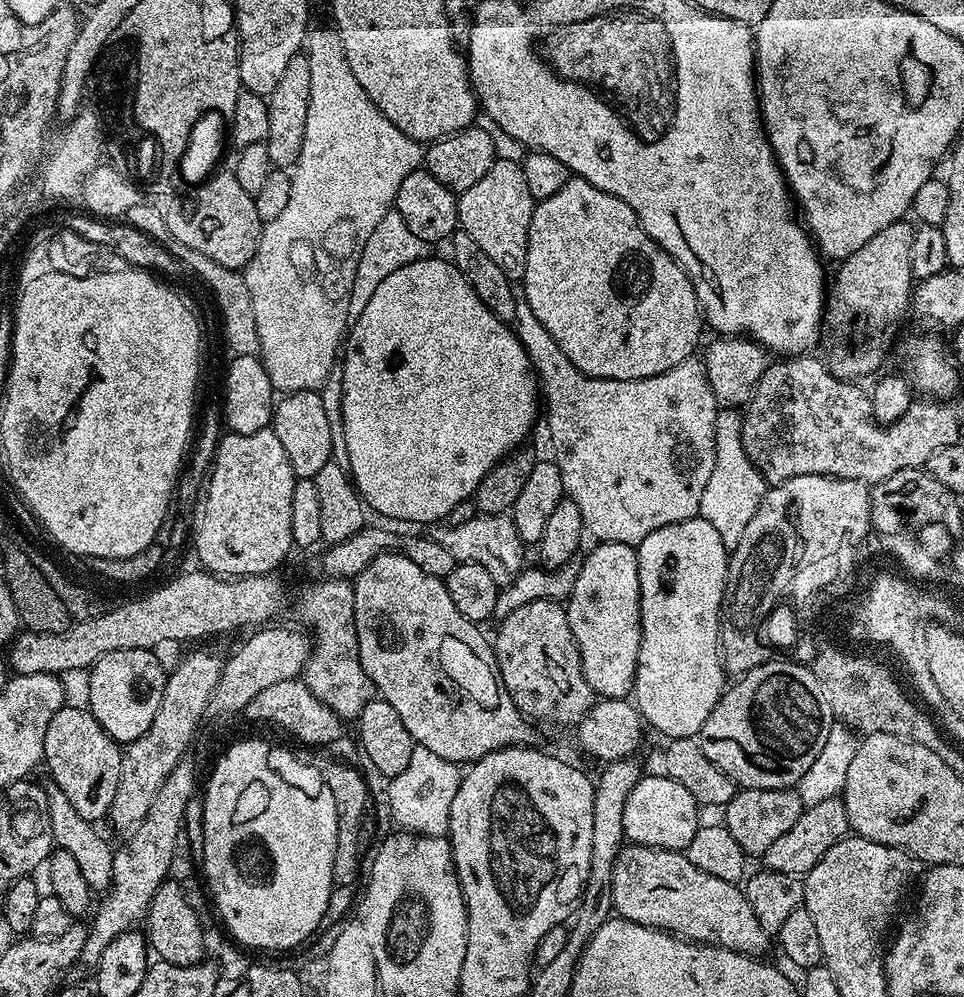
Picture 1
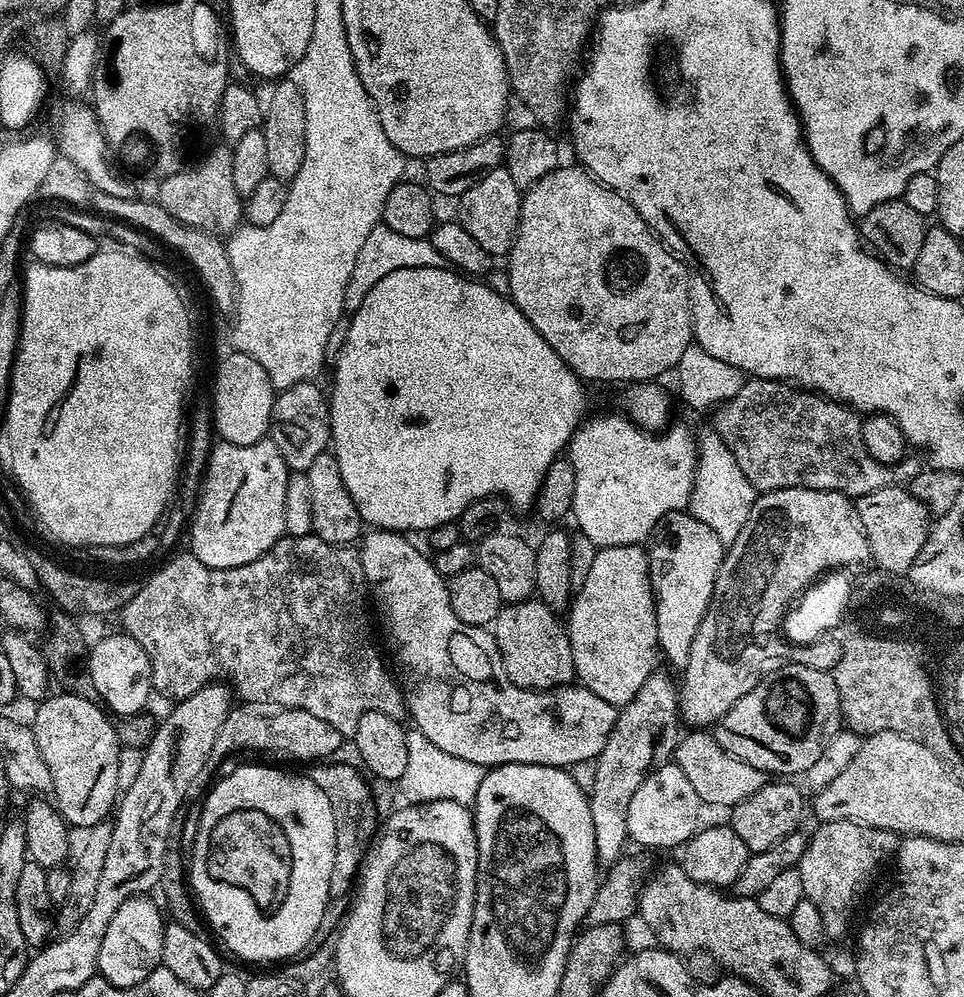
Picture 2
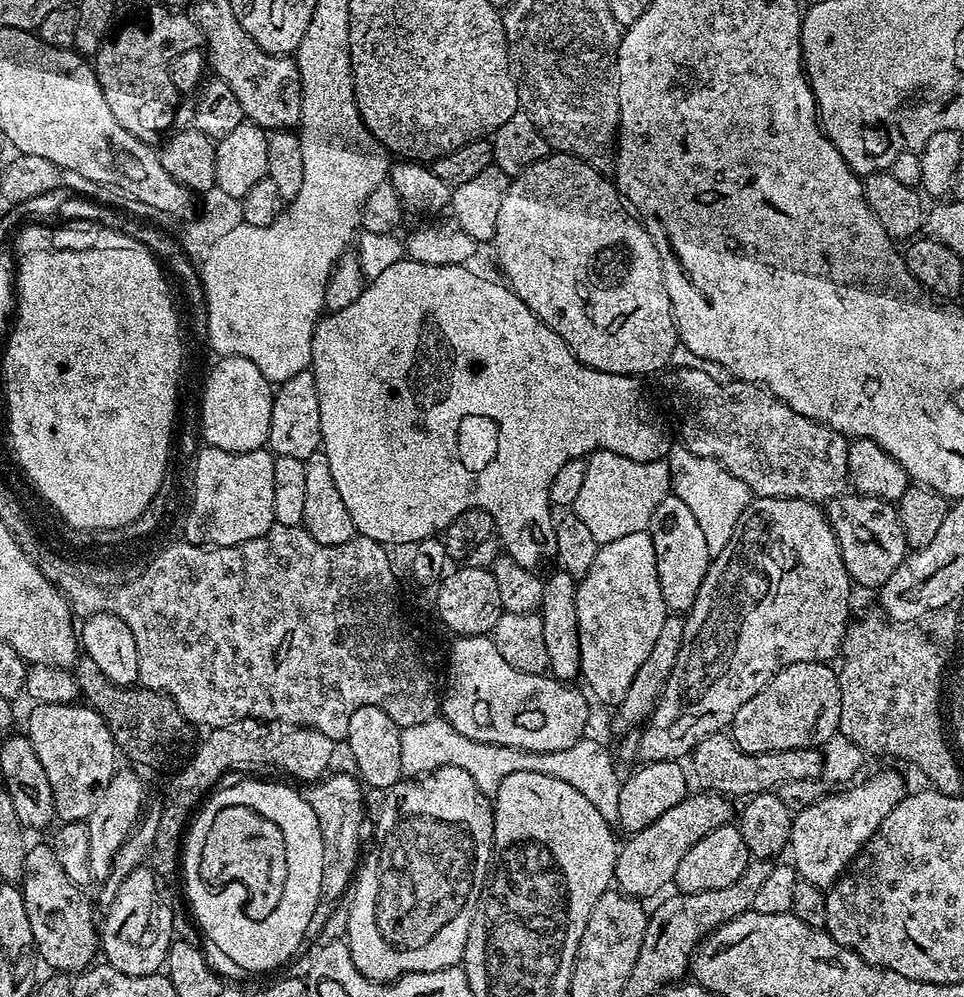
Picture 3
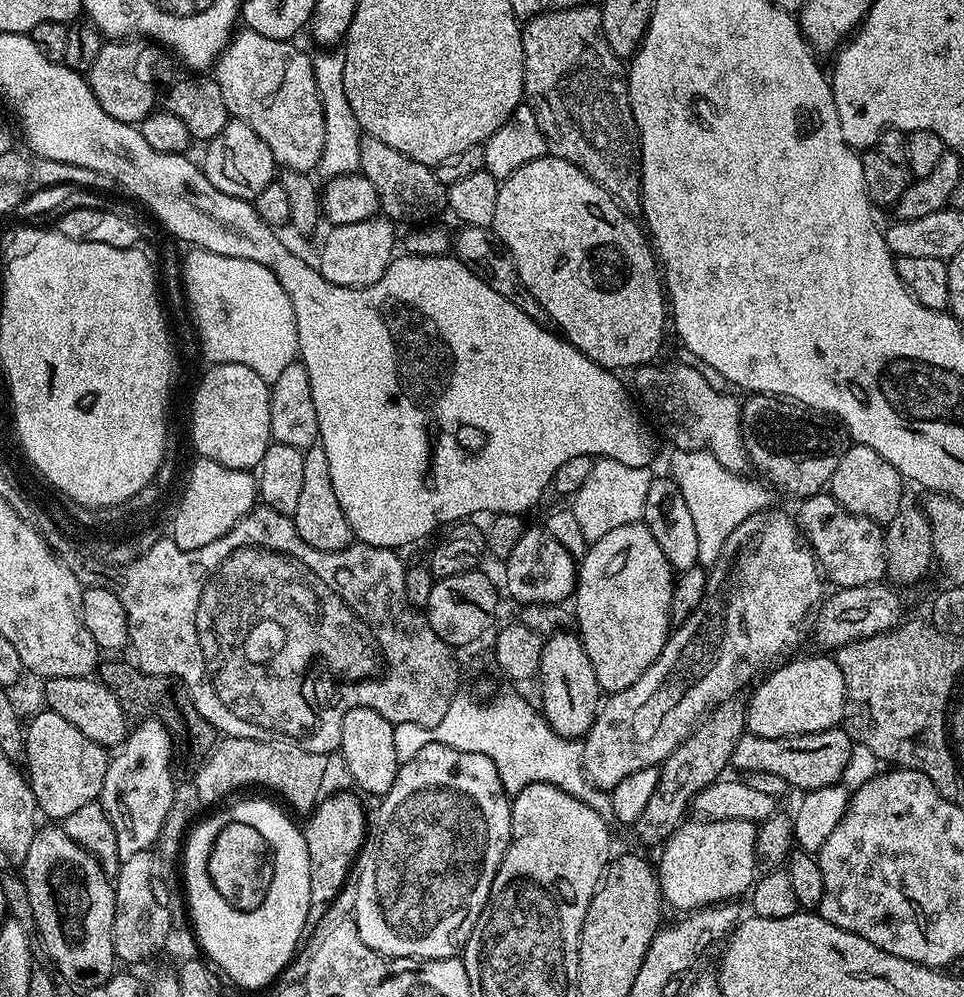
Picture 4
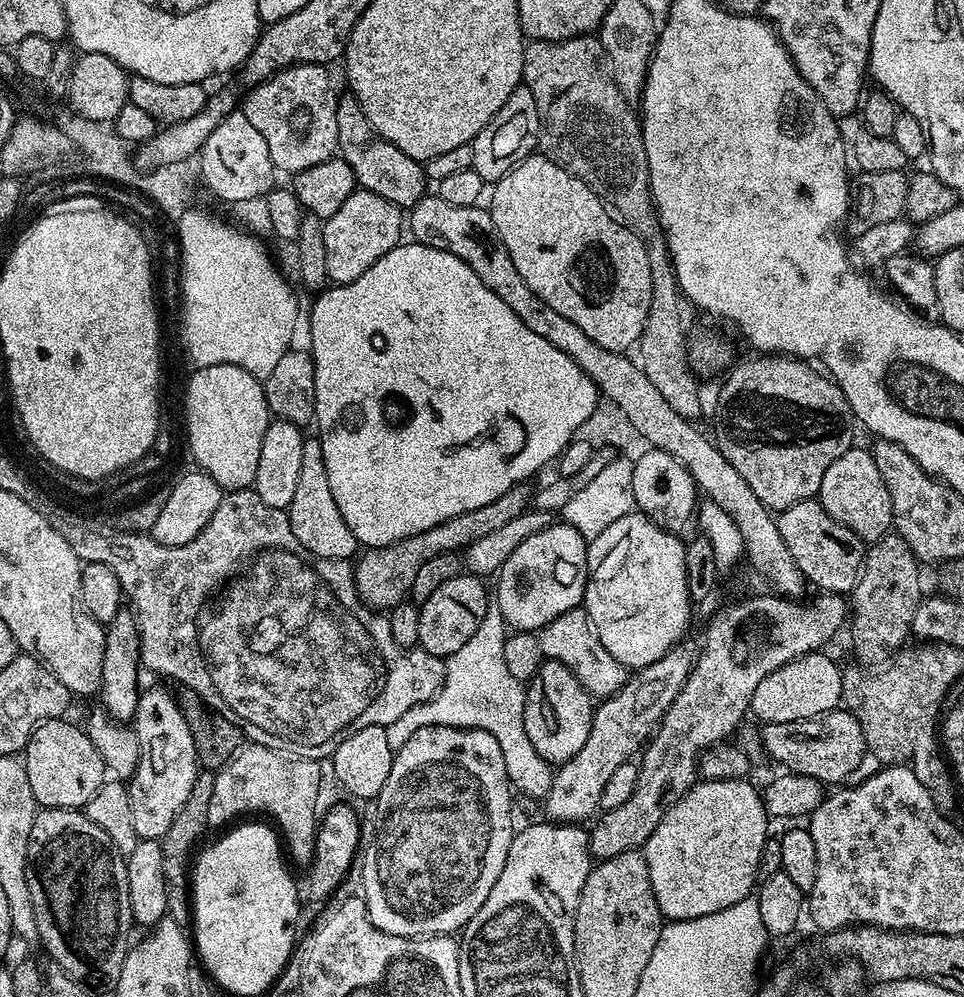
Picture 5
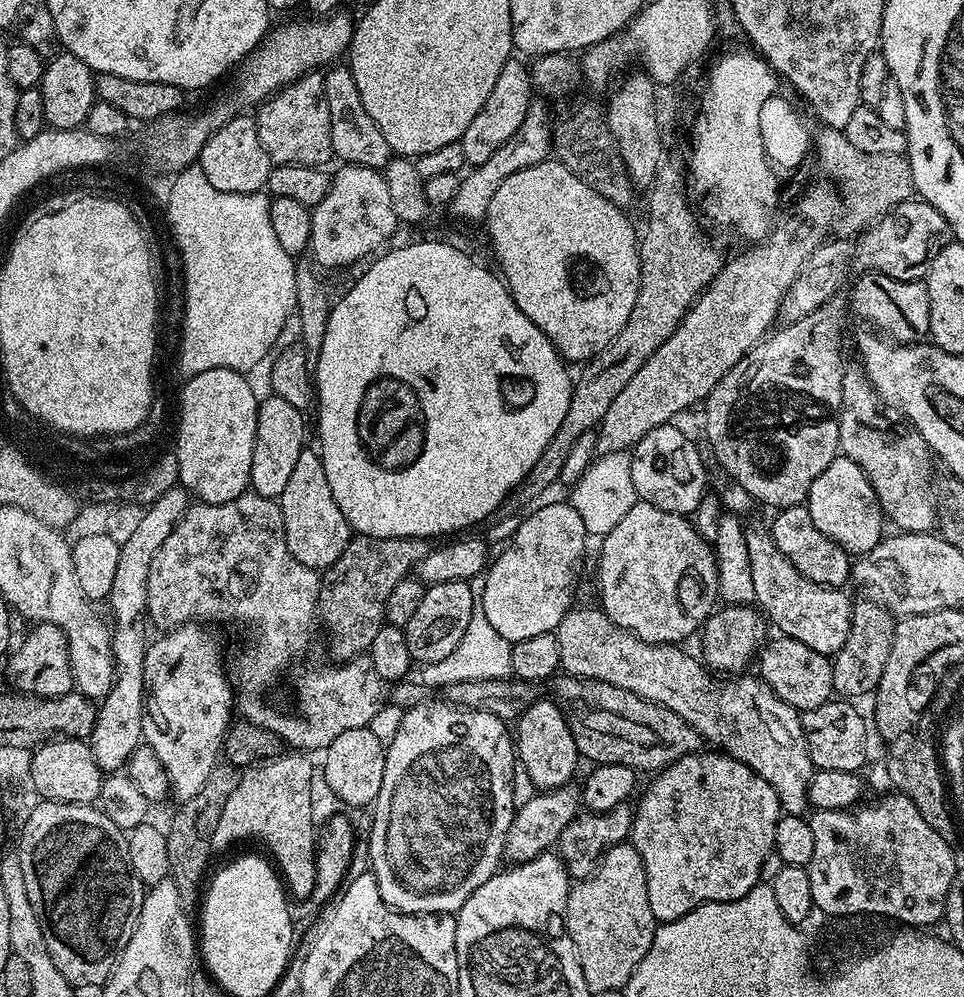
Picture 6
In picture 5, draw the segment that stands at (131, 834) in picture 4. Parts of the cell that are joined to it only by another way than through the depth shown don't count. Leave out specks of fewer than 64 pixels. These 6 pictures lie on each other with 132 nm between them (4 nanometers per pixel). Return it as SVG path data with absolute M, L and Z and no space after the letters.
M145 687L140 693L138 710L134 721L134 731L140 747L140 760L131 780L127 781L130 794L130 814L134 817L134 830L141 840L160 840L166 830L170 830L170 822L182 810L186 798L190 798L190 790L194 790L194 782L198 775L198 761L194 750L194 738L190 734L190 726L182 714L177 697L172 696L164 688Z

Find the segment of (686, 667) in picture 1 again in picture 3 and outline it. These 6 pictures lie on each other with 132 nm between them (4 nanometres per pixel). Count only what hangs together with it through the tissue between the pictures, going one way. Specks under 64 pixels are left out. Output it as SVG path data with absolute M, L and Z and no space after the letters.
M668 495L658 502L654 518L650 518L647 533L654 542L654 554L658 566L658 586L662 586L664 604L672 614L687 614L698 598L698 590L706 578L712 555L706 546L702 529L694 519L693 512L682 502L682 498Z

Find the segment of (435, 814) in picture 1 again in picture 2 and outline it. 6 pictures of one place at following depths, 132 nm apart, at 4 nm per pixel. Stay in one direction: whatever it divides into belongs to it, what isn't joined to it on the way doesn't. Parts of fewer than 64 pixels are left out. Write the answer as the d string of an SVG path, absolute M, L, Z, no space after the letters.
M408 730L406 731L406 770L398 782L398 792L401 797L405 796L408 804L429 804L439 800L449 800L472 806L476 803L478 786L482 786L485 771L485 765L454 758L454 754L438 750L438 746L434 746L434 742L426 738L426 734Z

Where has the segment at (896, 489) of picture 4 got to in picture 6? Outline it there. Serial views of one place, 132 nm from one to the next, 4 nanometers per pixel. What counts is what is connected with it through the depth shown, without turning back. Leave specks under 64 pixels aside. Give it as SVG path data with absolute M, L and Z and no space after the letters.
M837 455L836 459L814 478L808 491L806 507L814 526L826 534L838 546L846 549L849 557L864 556L874 546L878 546L886 535L886 517L876 497L874 486L866 478L862 466L846 455Z

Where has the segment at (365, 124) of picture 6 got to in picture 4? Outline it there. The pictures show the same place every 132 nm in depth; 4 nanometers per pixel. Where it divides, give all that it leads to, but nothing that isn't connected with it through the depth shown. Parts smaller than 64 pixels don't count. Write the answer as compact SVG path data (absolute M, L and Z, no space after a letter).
M364 134L360 137L359 171L370 178L374 190L378 190L380 212L388 220L414 220L410 222L428 222L448 207L448 189L438 182L435 171L422 162L414 162L414 158L406 158L406 154L398 154L386 142L378 142L378 138Z

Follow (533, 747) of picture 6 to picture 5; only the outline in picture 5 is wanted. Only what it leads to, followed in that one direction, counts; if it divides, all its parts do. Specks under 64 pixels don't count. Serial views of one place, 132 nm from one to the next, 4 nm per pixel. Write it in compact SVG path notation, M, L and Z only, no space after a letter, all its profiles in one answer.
M545 659L538 674L527 685L525 694L525 726L526 738L534 745L534 750L542 754L542 758L553 766L566 763L582 746L586 746L586 738L590 734L593 697L574 678L574 674L560 661Z

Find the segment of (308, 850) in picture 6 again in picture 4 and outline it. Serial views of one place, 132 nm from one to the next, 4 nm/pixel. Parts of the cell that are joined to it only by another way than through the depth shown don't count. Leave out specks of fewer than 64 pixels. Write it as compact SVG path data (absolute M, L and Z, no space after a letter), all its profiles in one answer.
M224 736L197 770L194 783L200 803L204 806L216 804L219 800L227 801L227 796L239 788L269 788L281 796L279 799L293 813L308 814L320 803L325 791L324 775L328 772L328 760L325 753L307 752L293 744Z

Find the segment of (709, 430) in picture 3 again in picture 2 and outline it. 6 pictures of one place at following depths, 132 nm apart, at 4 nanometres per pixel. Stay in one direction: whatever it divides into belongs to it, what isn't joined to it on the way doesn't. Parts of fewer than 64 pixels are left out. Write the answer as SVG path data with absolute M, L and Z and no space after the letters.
M749 379L738 394L719 405L711 415L711 428L720 435L730 454L734 454L734 462L742 466L742 474L750 478L760 494L787 488L809 488L840 492L843 496L855 498L874 494L874 490L907 485L922 471L922 464L912 454L905 455L897 464L874 462L874 458L866 454L866 446L862 446L861 417L853 409L839 400L829 400L783 380Z

